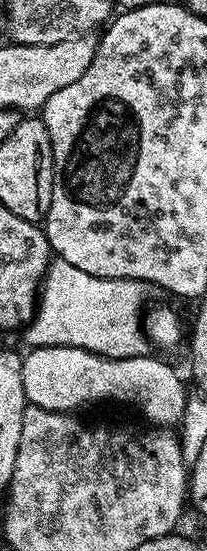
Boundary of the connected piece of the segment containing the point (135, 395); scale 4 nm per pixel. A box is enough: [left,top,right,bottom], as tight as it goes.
[22,346,188,426]

